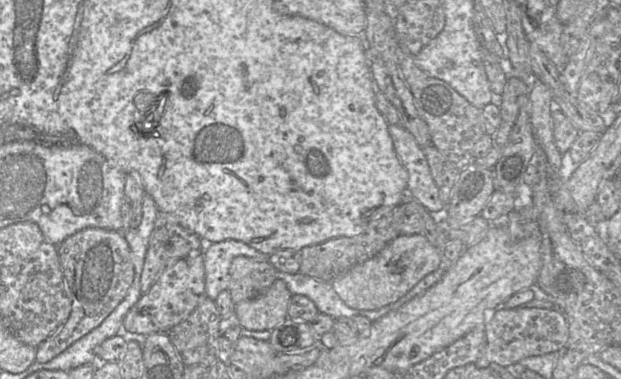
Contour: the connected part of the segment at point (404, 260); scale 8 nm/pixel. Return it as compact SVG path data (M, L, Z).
M401 234L377 255L352 267L331 284L348 307L357 310L377 310L396 302L426 275L437 270L443 261L441 250L432 246L422 234Z

